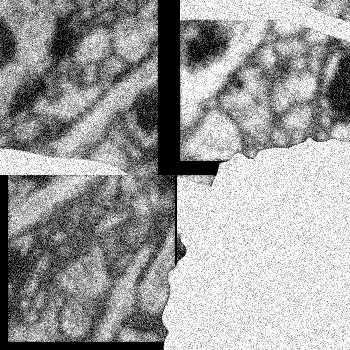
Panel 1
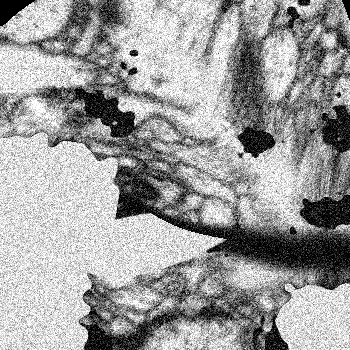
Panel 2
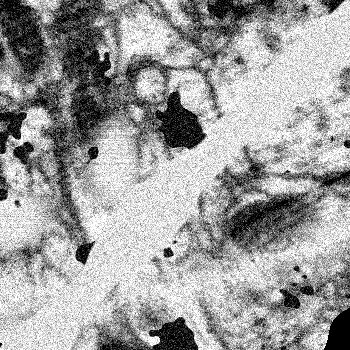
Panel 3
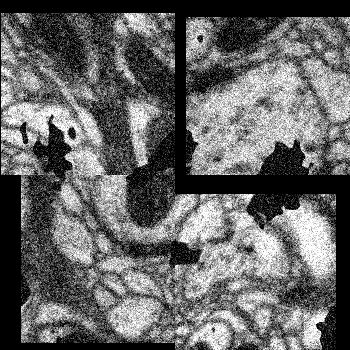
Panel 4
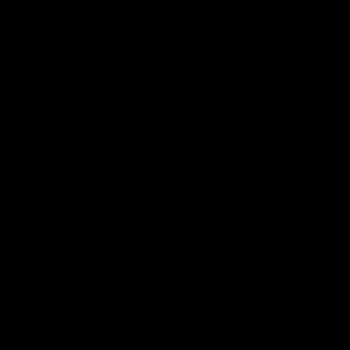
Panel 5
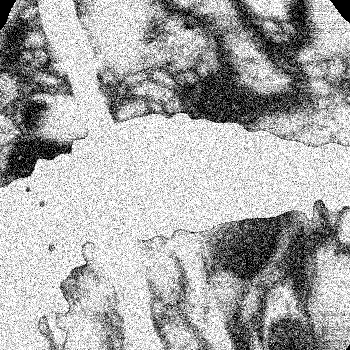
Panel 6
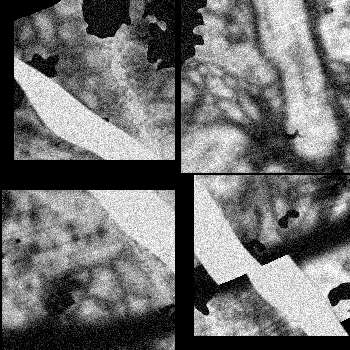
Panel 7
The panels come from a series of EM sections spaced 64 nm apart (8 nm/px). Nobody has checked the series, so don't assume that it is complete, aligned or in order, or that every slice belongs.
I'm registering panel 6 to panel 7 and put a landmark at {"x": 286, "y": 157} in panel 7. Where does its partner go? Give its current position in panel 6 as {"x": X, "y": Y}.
{"x": 252, "y": 118}

